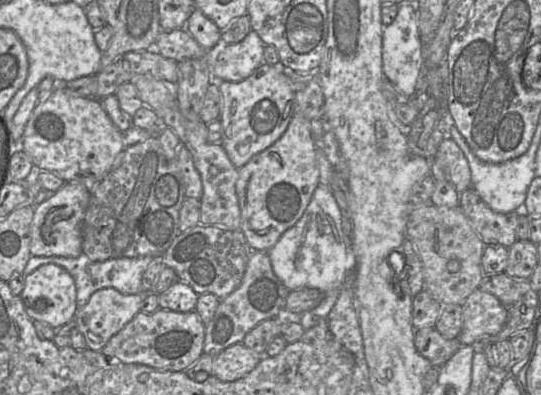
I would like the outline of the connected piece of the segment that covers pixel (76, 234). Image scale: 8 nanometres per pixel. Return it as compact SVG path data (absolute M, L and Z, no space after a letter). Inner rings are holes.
M67 182L36 206L31 223L31 255L74 258L82 254L83 219L89 197L90 191L83 183Z

